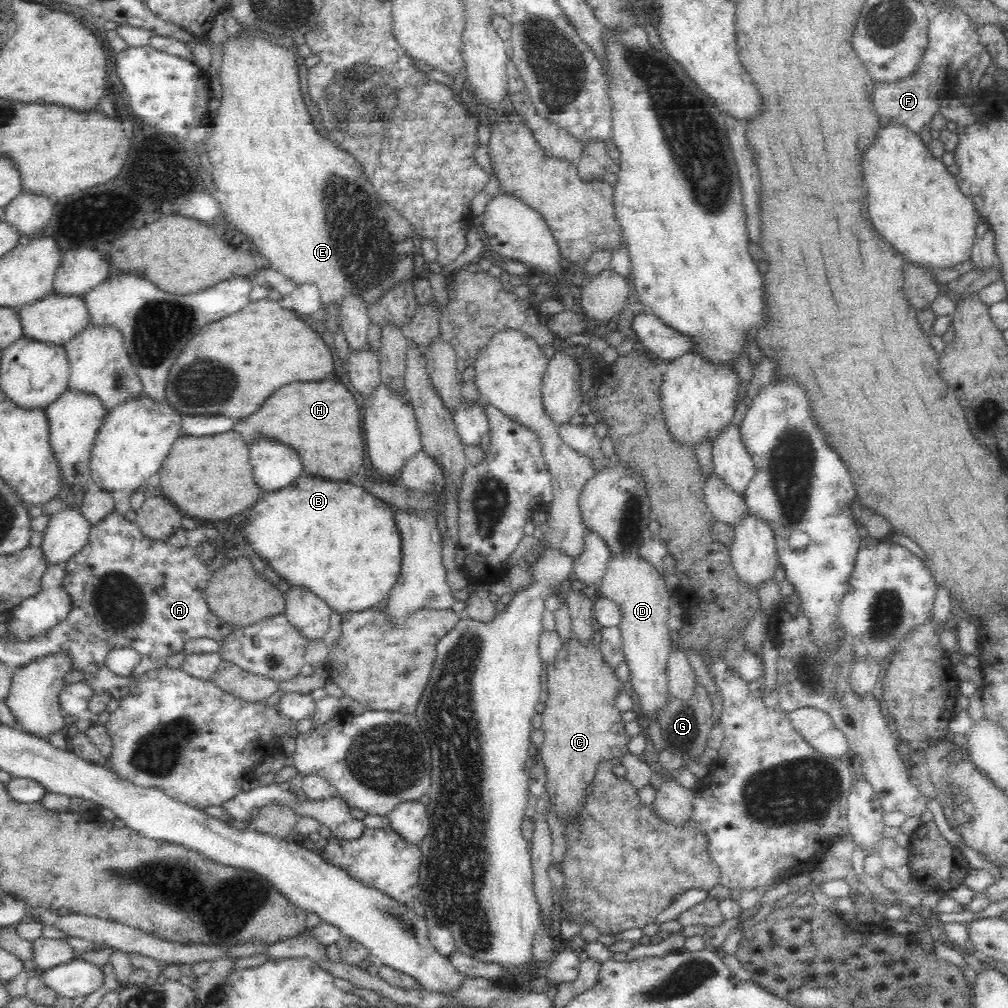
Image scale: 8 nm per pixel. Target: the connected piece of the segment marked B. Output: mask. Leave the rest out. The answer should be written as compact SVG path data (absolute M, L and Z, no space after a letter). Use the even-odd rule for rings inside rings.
M303 472L292 484L264 492L250 507L244 528L248 544L242 553L256 551L280 578L291 586L312 590L330 610L360 612L384 603L401 574L402 538L392 508L356 481L330 480Z

